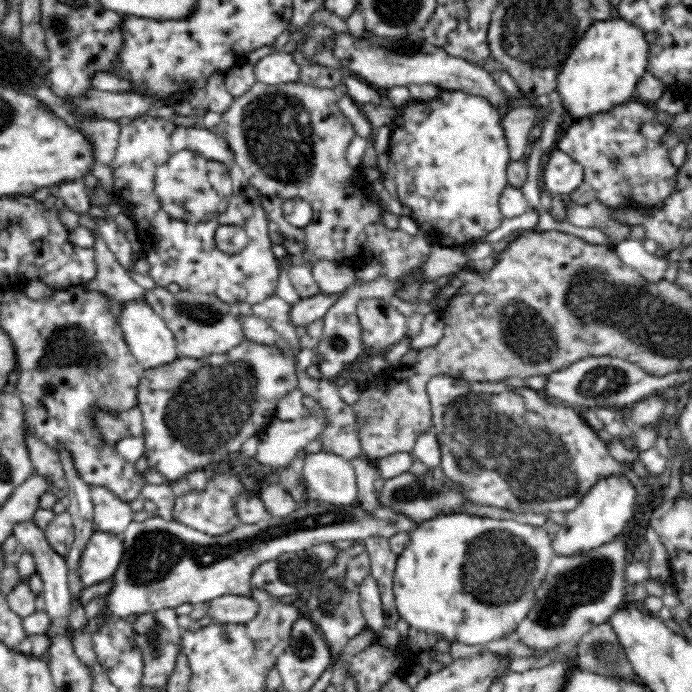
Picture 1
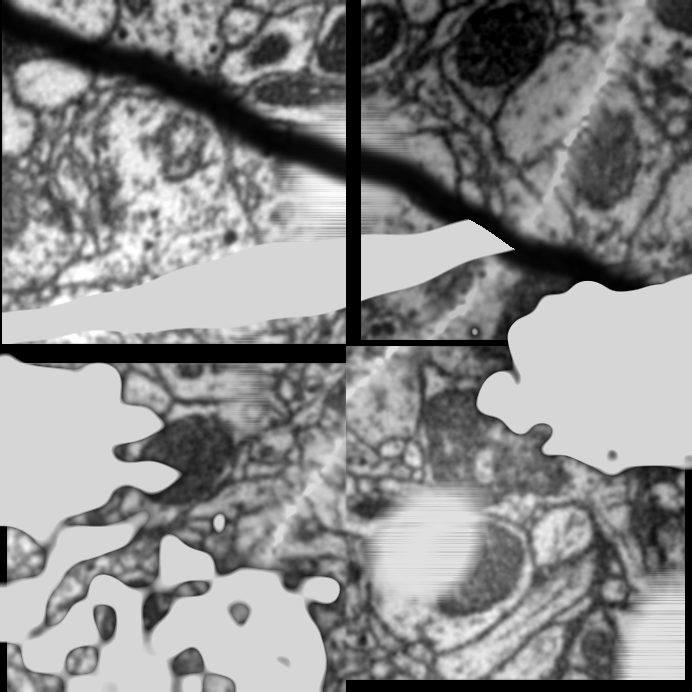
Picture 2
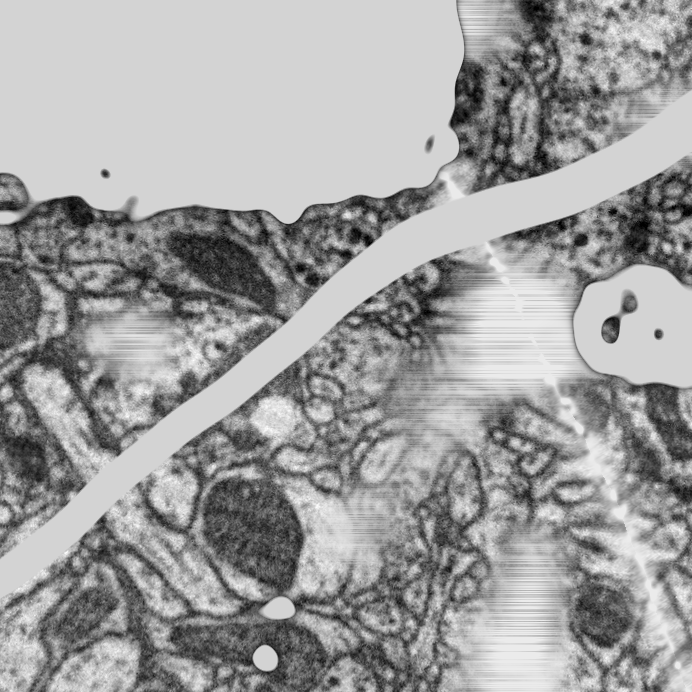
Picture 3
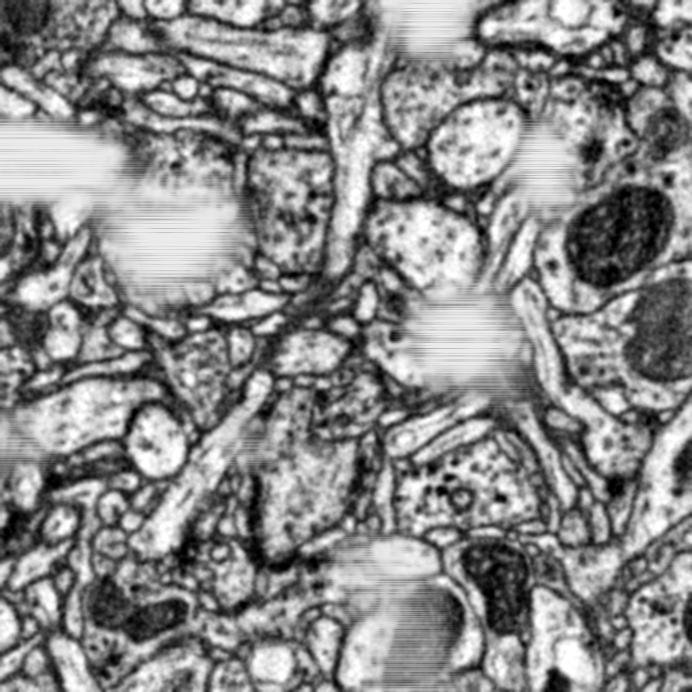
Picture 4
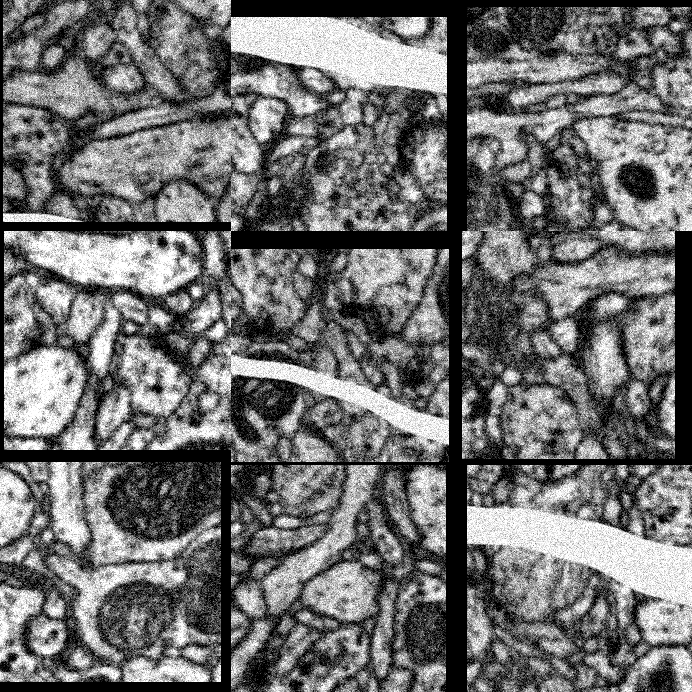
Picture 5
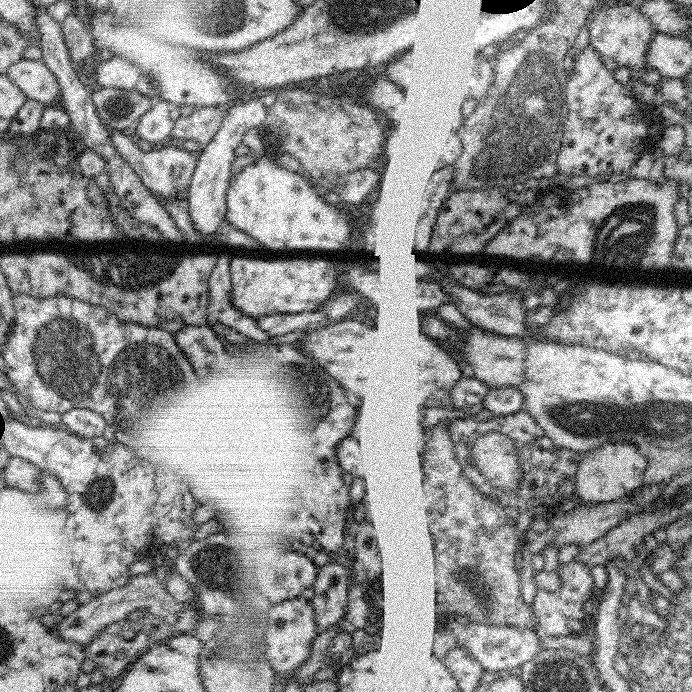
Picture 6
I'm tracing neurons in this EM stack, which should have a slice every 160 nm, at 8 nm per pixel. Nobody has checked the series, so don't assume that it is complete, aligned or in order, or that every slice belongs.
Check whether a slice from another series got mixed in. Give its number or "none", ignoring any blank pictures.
none

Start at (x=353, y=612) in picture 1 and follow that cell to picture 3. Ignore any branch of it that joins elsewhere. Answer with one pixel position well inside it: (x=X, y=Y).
(x=390, y=508)

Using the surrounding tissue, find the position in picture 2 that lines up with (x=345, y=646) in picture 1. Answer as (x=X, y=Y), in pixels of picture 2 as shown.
(x=343, y=671)

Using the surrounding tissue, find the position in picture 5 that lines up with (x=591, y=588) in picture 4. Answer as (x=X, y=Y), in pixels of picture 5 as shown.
(x=351, y=421)

